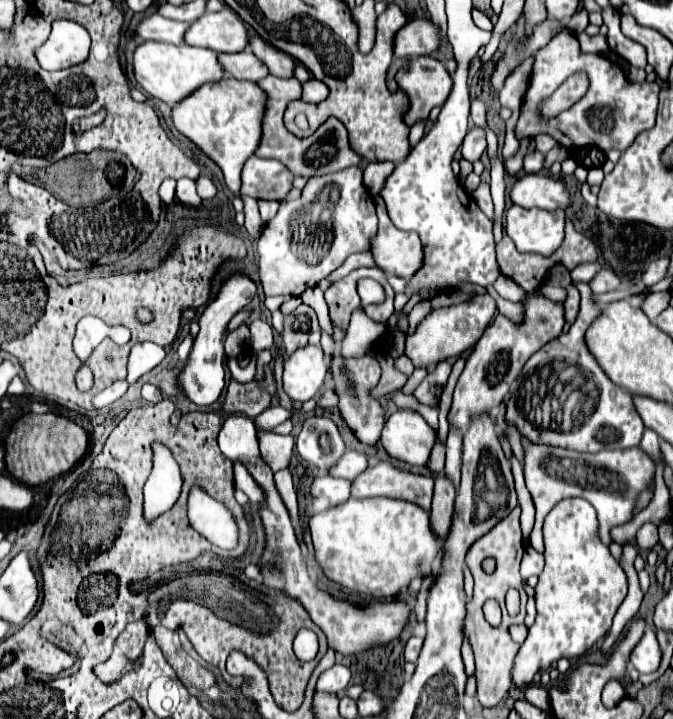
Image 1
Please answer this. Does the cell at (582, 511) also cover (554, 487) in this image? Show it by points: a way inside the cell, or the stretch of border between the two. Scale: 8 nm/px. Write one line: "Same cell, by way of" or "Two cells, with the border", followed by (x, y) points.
Two cells, with the border (543, 555), (544, 535), (542, 528), (544, 520), (557, 503), (568, 498), (585, 498), (595, 508), (600, 540), (609, 546)

